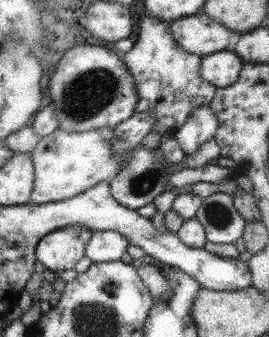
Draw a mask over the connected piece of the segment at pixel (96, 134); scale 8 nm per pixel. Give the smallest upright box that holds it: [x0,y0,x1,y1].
[29,127,123,204]

